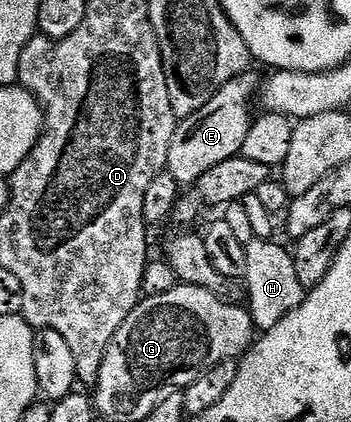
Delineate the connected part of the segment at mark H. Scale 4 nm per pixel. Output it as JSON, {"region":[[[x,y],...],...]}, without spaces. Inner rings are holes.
{"region":[[[254,238],[245,246],[246,273],[243,282],[246,284],[246,307],[252,312],[253,324],[261,332],[270,330],[282,317],[286,317],[298,305],[303,303],[306,289],[298,281],[298,269],[294,269],[292,251],[279,247],[271,238]]]}

